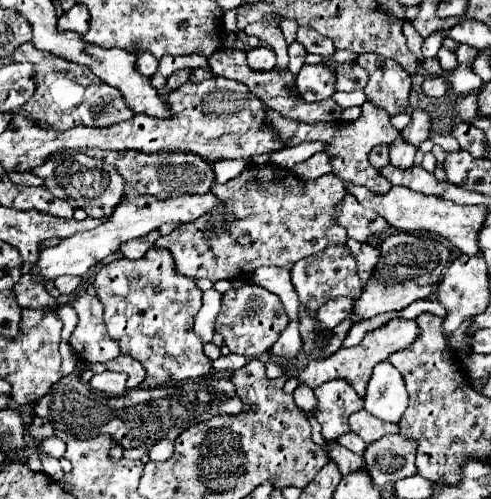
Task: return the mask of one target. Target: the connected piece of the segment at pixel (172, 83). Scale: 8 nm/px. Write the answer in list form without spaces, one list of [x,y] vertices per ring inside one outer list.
[[[184,68],[184,70],[176,70],[176,72],[174,72],[174,74],[168,78],[166,86],[168,86],[170,90],[176,90],[180,84],[184,84],[184,82],[186,82],[188,74],[190,74],[190,70],[188,70],[188,68]]]

